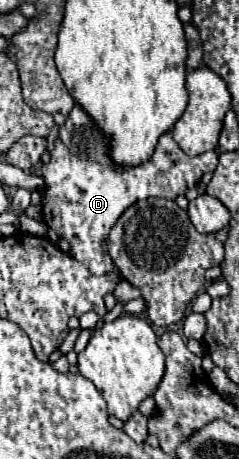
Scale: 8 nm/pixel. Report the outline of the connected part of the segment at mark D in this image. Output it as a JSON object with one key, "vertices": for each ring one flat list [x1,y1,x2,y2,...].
{"vertices":[[74,105,66,123,60,125,50,163,40,163,32,169,32,173,44,181,40,189,40,195,44,197,44,213,60,215,60,227,56,231,70,243,70,255,98,275,114,269,106,249,106,237,130,205,148,197,176,201,188,187,198,183,206,171,214,171,218,165,218,153,214,149,198,157,186,155,172,139,172,131,166,131,158,139,152,157,142,165,118,167,108,151,110,139,80,105]]}

